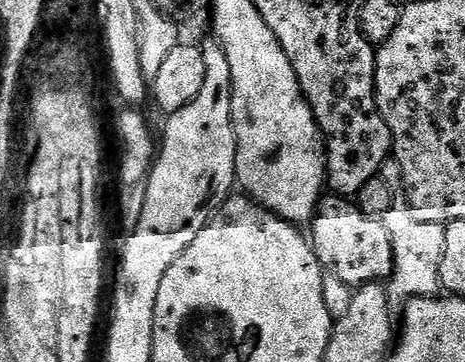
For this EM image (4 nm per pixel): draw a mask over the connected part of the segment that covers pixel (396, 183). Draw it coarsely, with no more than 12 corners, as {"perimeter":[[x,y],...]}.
{"perimeter":[[395,158],[379,179],[390,186],[382,217],[394,266],[388,301],[402,310],[441,291],[445,225],[418,222]]}

